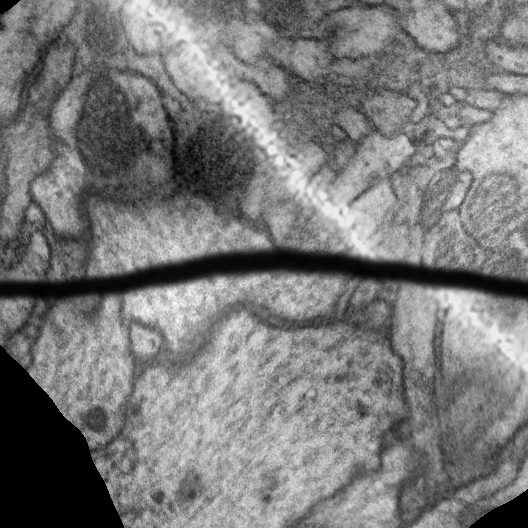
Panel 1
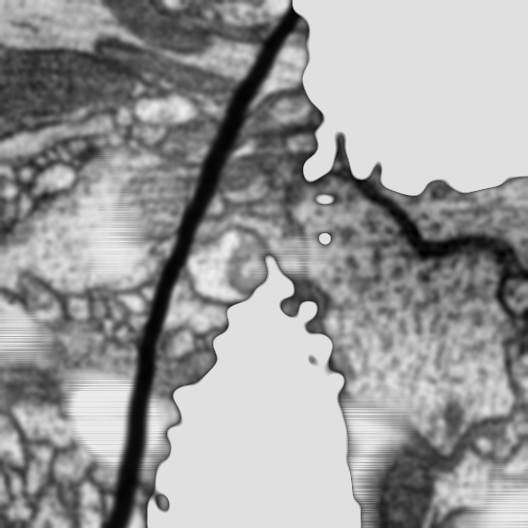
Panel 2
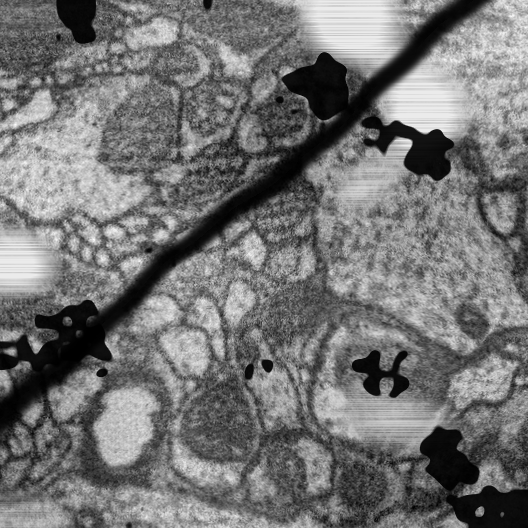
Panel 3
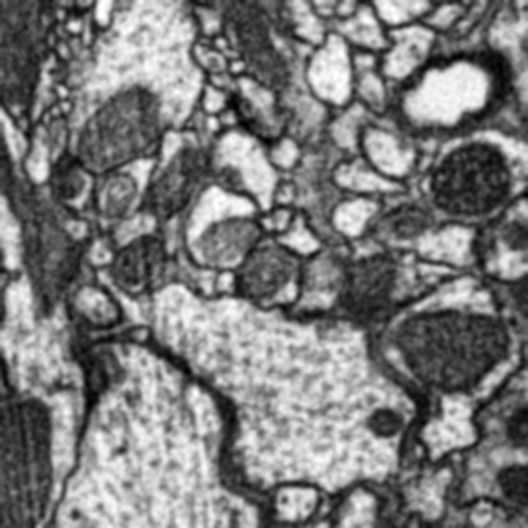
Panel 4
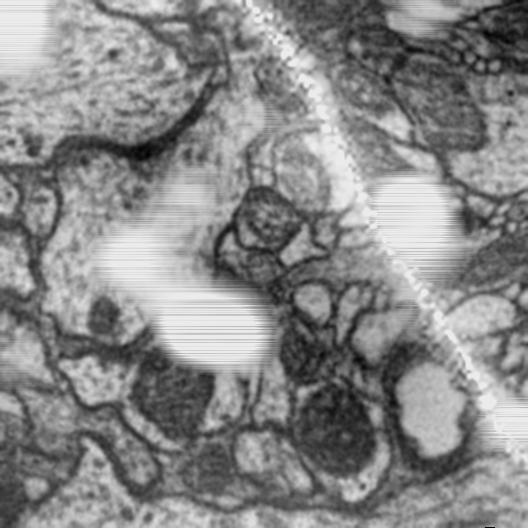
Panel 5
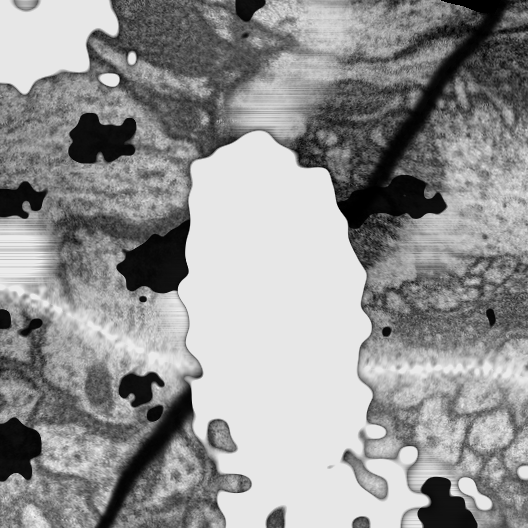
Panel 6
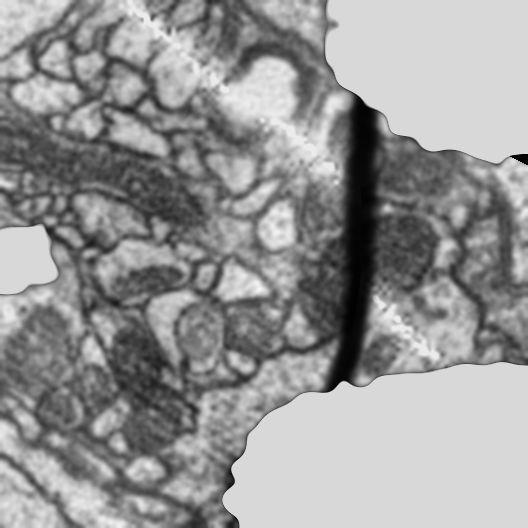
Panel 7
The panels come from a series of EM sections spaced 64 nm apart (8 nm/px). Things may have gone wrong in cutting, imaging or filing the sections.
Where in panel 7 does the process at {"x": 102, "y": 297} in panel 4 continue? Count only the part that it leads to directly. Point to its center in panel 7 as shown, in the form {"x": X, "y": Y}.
{"x": 144, "y": 473}

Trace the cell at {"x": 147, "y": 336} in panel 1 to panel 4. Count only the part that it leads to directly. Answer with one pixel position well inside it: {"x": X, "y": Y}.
{"x": 297, "y": 504}

